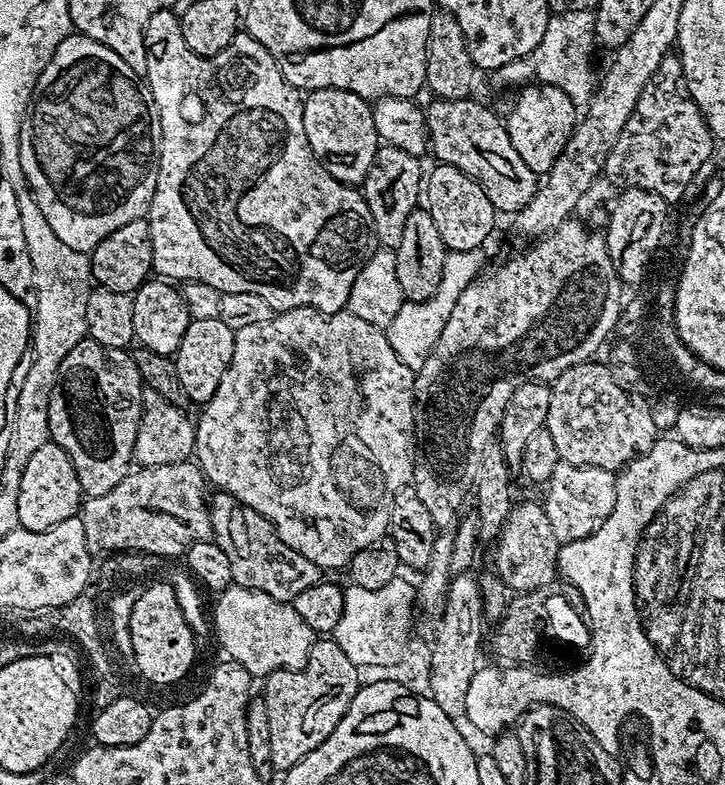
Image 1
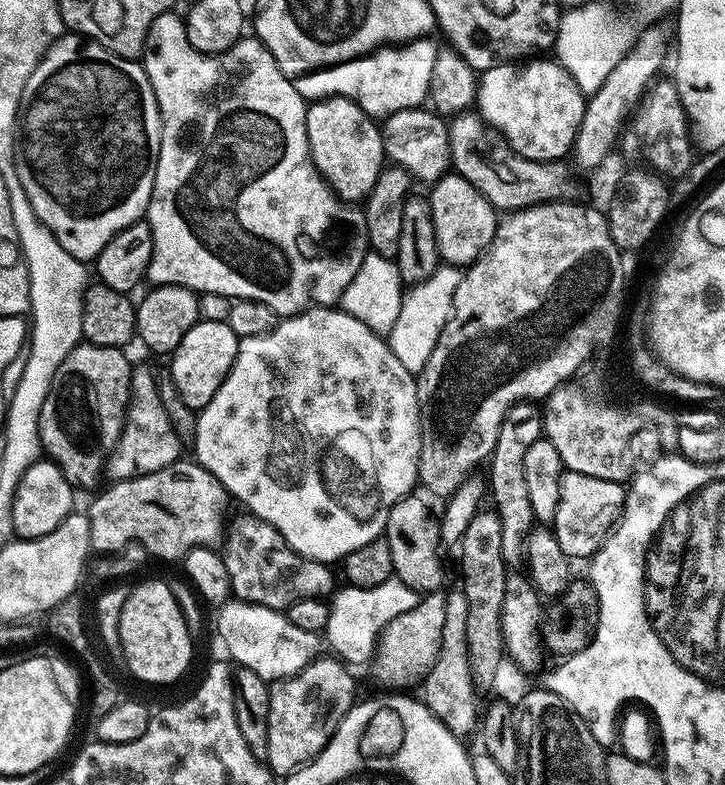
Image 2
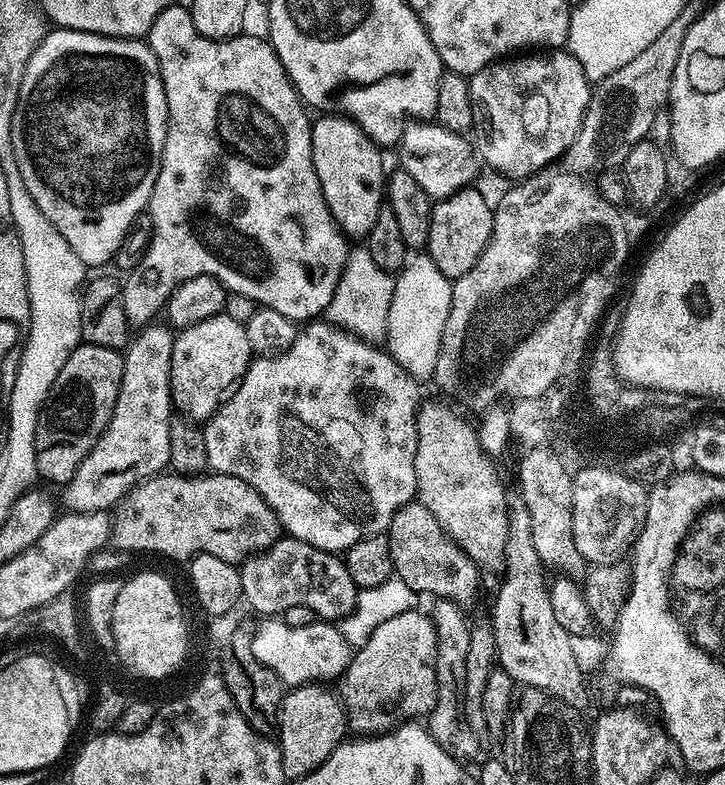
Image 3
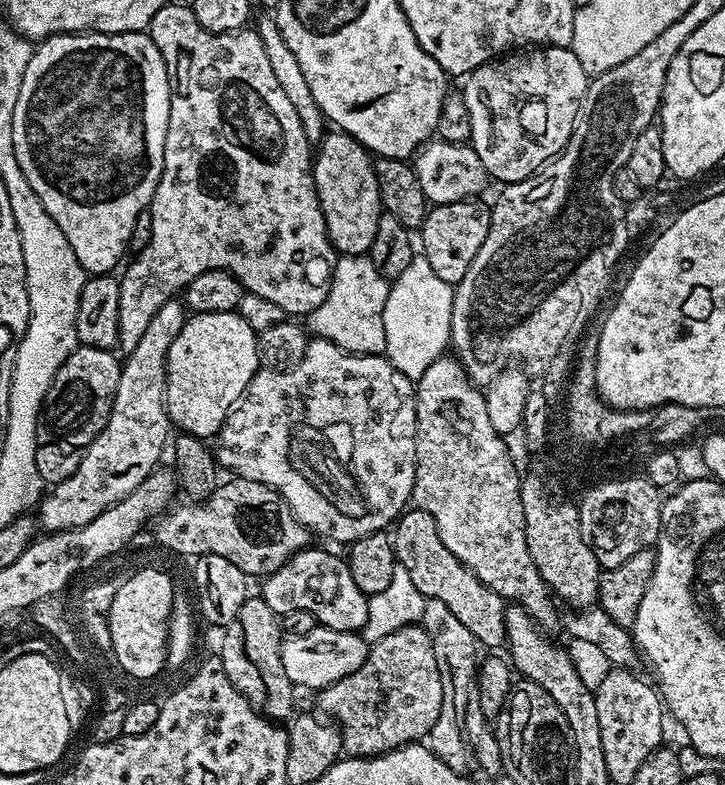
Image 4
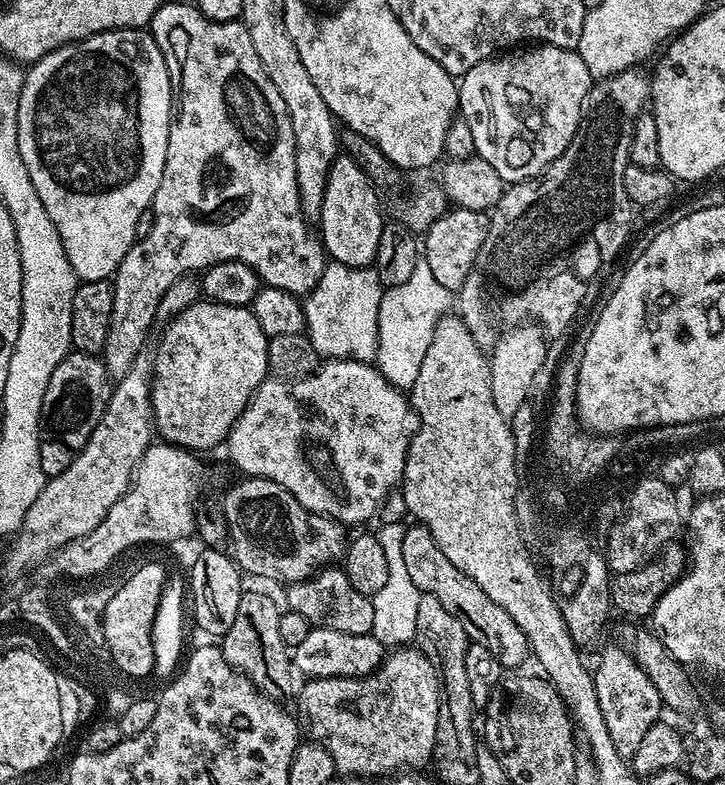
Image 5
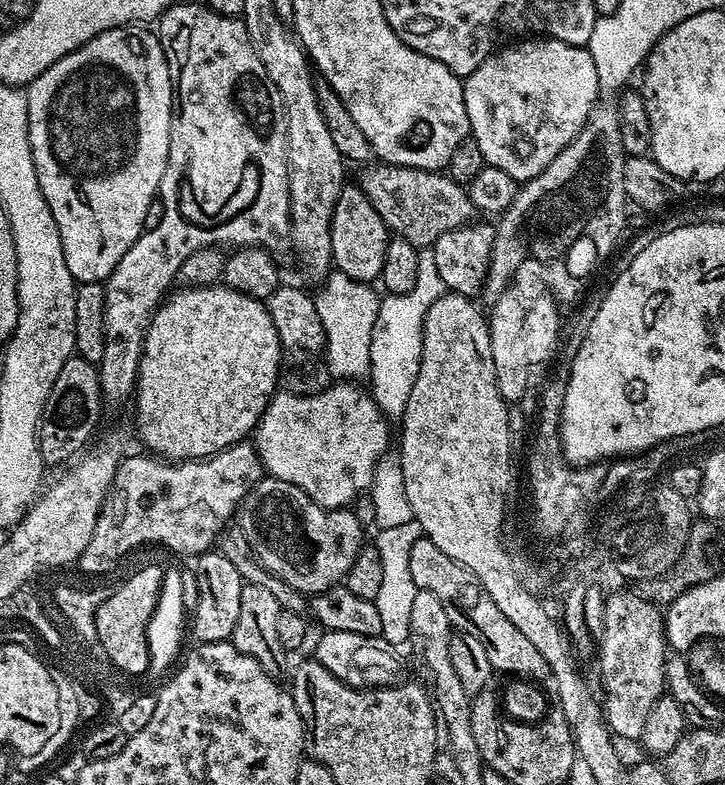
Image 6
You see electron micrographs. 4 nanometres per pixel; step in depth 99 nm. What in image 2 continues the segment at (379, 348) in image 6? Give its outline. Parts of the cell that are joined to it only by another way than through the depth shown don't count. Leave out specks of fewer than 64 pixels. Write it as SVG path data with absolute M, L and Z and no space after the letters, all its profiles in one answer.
M438 266L425 280L411 285L401 298L401 310L398 320L391 333L386 336L388 345L392 348L394 358L406 366L413 374L417 374L426 366L426 360L433 353L433 349L446 326L452 313L454 290L458 290L462 272L456 266Z

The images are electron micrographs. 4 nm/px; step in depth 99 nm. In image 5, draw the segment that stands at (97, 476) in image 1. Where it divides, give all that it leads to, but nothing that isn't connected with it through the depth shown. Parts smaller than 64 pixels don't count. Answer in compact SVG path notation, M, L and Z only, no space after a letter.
M72 350L66 358L62 358L62 362L58 362L54 374L50 374L50 386L46 386L46 398L42 398L40 411L40 461L45 477L65 472L70 462L74 462L76 453L84 449L90 434L94 434L94 426L98 426L102 414L108 409L113 387L114 381L99 355Z

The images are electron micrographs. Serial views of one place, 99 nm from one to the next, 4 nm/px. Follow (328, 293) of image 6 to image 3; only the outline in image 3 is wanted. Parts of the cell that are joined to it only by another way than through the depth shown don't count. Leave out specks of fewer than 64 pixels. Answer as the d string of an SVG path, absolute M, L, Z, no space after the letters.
M366 246L353 247L348 253L346 266L335 288L334 298L328 304L327 321L355 333L368 343L383 343L388 334L394 284L395 277L375 265L374 258L370 256Z

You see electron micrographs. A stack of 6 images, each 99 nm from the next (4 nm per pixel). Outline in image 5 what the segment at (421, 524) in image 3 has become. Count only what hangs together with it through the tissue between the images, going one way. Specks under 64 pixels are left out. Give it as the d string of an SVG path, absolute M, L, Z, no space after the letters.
M406 528L402 557L414 586L423 594L434 594L438 602L442 602L442 606L446 606L446 610L450 610L450 614L454 614L454 618L462 622L462 630L466 630L469 641L486 646L486 650L490 650L490 654L498 658L501 669L516 668L524 659L529 659L528 639L526 634L522 634L522 630L518 630L514 618L510 618L510 614L506 614L506 610L502 610L498 602L493 602L486 594L486 590L482 590L478 582L474 582L474 578L462 574L462 570L458 570L454 562L450 562L450 558L442 554L442 550L438 550L427 528Z

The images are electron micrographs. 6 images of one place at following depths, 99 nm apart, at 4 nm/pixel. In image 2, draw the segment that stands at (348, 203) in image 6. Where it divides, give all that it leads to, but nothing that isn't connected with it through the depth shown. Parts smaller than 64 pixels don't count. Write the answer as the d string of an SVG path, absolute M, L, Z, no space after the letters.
M329 96L327 100L317 100L308 104L306 114L306 134L308 145L312 151L312 161L317 170L323 174L325 182L342 200L363 202L367 200L370 190L374 190L374 182L378 182L378 174L386 167L384 140L380 136L381 125L373 117L366 115L353 100L344 96Z

